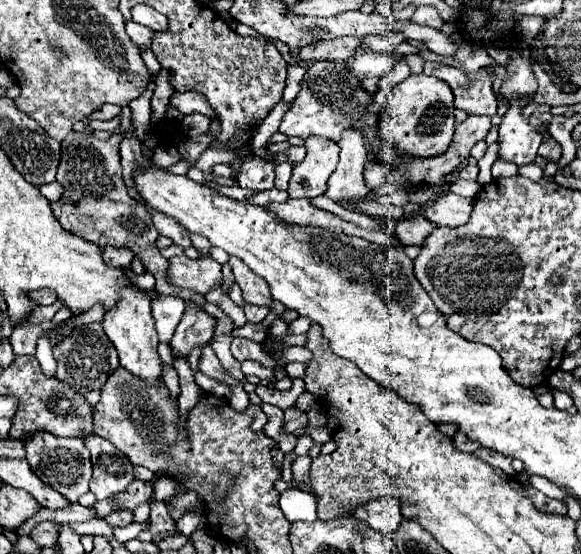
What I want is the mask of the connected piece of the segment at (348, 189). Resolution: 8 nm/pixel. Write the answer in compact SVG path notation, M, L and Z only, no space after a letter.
M354 129L344 131L342 141L338 145L340 145L340 161L336 171L328 179L326 197L338 205L350 207L350 203L358 203L370 193L362 177L366 163L366 147L362 143L362 135Z

